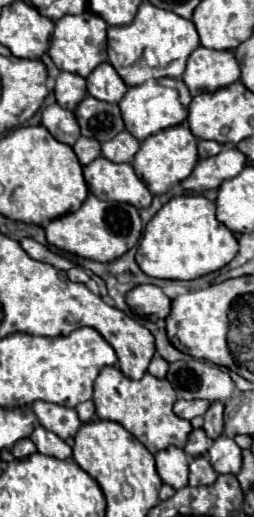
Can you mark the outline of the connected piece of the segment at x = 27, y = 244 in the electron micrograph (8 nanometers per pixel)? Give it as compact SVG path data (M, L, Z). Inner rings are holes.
M22 237L22 239L18 239L18 243L20 243L20 247L22 247L32 259L36 259L36 261L48 263L48 265L52 265L52 267L56 267L56 269L64 269L64 271L72 267L72 263L70 263L68 259L52 253L50 249L46 249L44 245L36 243L36 241L30 239L30 237Z

